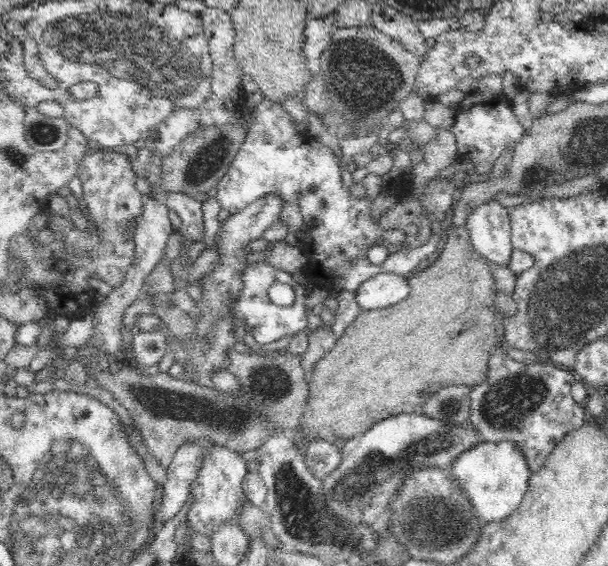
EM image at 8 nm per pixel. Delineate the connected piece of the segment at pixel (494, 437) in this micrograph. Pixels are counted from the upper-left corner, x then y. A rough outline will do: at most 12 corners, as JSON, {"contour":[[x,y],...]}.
{"contour":[[490,356],[471,387],[482,442],[538,472],[586,421],[572,370]]}

